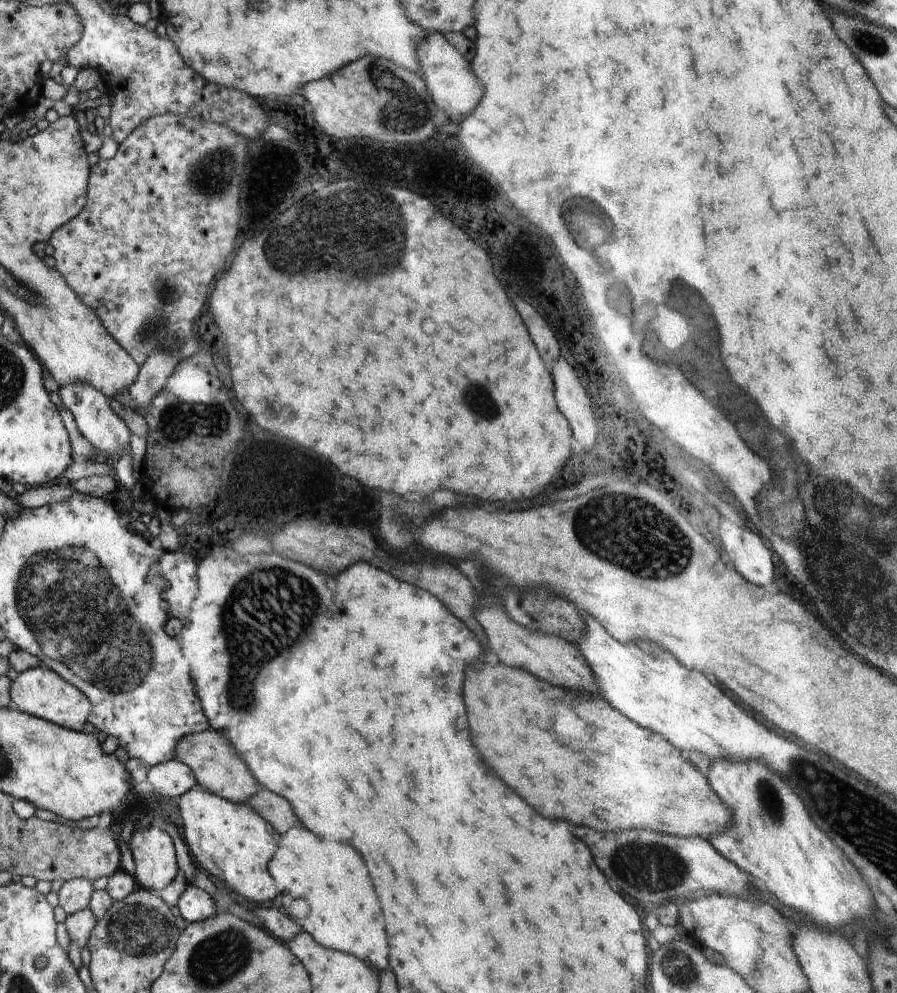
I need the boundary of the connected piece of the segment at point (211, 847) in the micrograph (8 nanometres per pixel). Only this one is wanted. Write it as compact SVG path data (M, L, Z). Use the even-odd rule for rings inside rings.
M196 783L180 797L179 808L184 835L194 863L210 870L220 882L250 902L264 904L278 894L272 875L267 871L269 860L278 850L280 833L266 822L248 803L233 803L208 792Z

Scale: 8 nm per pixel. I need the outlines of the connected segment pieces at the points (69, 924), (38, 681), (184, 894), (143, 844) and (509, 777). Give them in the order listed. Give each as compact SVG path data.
M89 906L81 911L68 915L64 921L70 937L70 944L67 951L69 952L70 960L79 969L83 965L80 952L87 946L95 922L96 918Z
M46 666L22 671L12 681L11 696L13 706L20 711L42 717L44 720L74 731L82 731L88 716L93 712L92 702L88 702L88 696L81 689L77 689L53 669Z
M191 882L181 892L178 910L186 922L202 921L218 912L211 896Z
M153 825L134 830L126 844L134 858L136 869L133 876L138 886L160 890L174 880L179 868L172 838L166 831Z
M498 663L496 666L486 664L482 670L466 670L466 682L464 682L464 700L466 700L466 712L468 712L468 722L470 722L470 740L474 742L474 746L478 748L478 752L482 754L484 762L510 786L516 790L516 794L520 794L534 810L538 810L538 814L546 816L546 818L564 818L568 822L574 824L582 824L582 826L590 826L594 830L624 830L624 828L650 828L654 832L664 832L664 834L672 834L672 836L702 836L708 838L712 834L724 832L730 826L730 810L726 808L726 804L722 804L722 800L718 798L718 794L710 788L708 780L700 774L698 770L680 756L680 752L666 742L666 738L652 734L646 728L640 728L638 724L634 724L632 720L628 720L626 716L622 716L618 710L610 706L606 700L600 697L590 695L579 695L572 690L565 688L556 688L550 683L546 684L544 679L538 678L536 675L530 674L521 668L511 667L505 663Z

